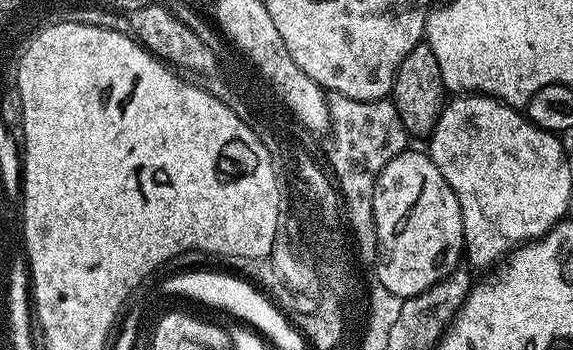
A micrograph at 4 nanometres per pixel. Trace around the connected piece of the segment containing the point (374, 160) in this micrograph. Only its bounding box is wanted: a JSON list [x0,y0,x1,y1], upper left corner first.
[327,92,409,229]

